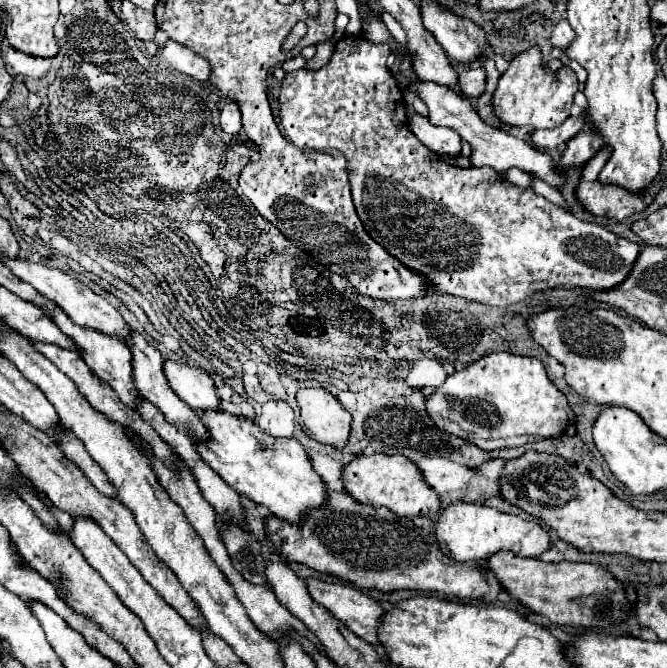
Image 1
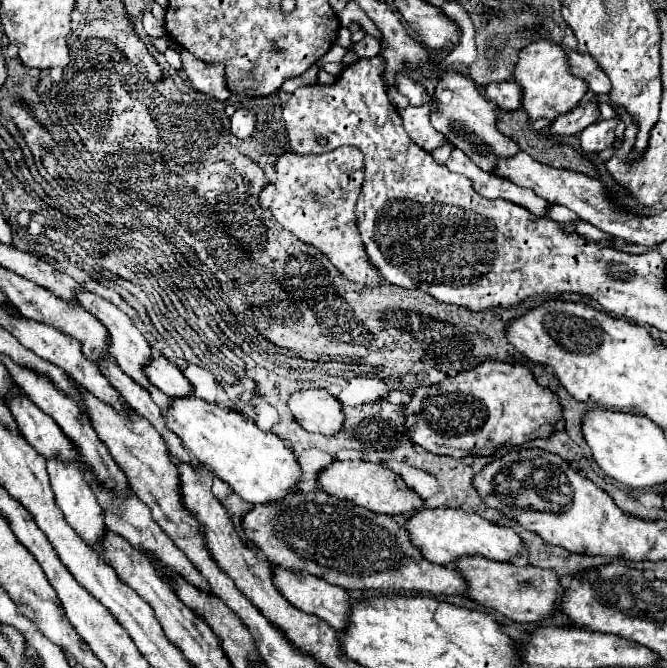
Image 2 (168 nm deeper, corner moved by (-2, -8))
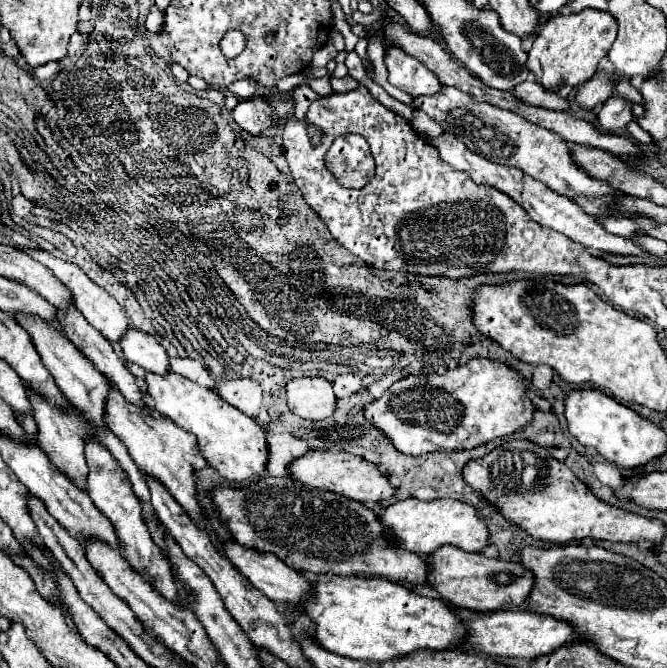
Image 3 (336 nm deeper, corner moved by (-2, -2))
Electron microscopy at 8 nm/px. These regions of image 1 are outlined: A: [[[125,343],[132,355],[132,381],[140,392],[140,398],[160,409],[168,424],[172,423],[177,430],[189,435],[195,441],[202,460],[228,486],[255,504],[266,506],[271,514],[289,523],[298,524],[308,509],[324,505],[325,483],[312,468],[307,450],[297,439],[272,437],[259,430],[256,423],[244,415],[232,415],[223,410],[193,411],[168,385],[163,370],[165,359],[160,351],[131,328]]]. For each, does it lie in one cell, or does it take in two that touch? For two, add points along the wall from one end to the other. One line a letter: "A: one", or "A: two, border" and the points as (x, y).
A: two, border (197, 413), (199, 420), (207, 430), (208, 436), (205, 441), (195, 441)

